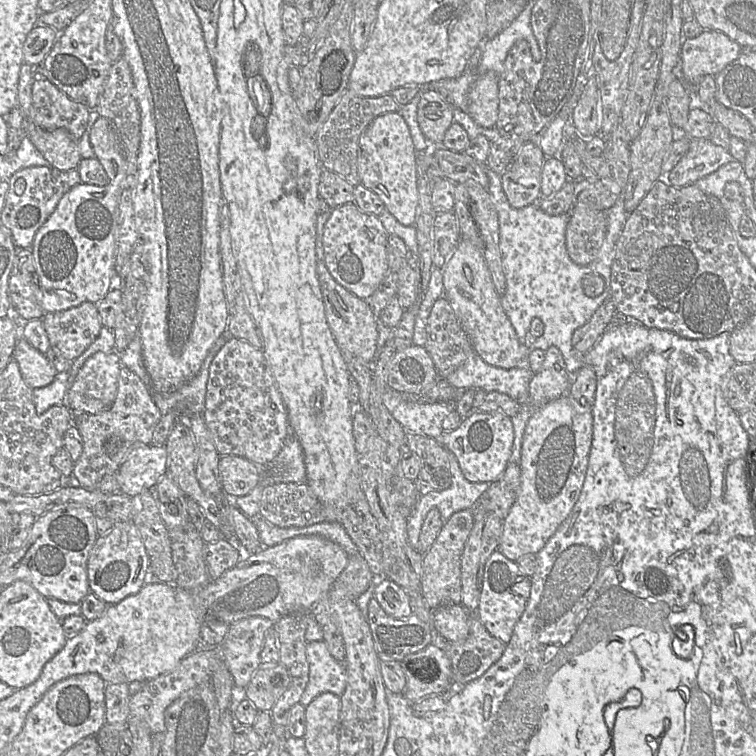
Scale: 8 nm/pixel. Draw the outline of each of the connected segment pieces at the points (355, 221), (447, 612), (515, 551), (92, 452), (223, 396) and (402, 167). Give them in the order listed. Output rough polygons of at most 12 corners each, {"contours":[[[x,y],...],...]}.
{"contours":[[[354,203],[331,209],[324,263],[366,300],[387,271],[380,219]],[[462,605],[433,610],[433,629],[446,641],[464,642],[468,611]],[[534,409],[499,551],[539,552],[581,494],[593,413]],[[125,366],[108,410],[73,413],[83,450],[72,479],[97,489],[162,417]],[[228,337],[203,411],[220,455],[272,463],[287,409],[262,349]],[[400,112],[359,139],[361,184],[404,226],[419,202],[417,153]]]}

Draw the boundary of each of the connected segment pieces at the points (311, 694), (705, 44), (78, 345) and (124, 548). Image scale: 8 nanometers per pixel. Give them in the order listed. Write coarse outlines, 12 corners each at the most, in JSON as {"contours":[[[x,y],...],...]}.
{"contours":[[[322,641],[306,645],[309,680],[299,704],[339,697],[347,671]],[[704,29],[684,38],[678,78],[694,87],[736,60],[744,48]],[[84,302],[42,318],[51,348],[73,361],[103,327]],[[132,521],[115,523],[89,555],[90,592],[116,604],[149,582]]]}

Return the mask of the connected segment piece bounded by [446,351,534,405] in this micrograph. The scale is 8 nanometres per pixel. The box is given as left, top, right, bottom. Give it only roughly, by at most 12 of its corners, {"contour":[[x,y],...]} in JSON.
{"contour":[[475,351],[446,380],[480,388],[529,405],[528,367],[487,364]]}

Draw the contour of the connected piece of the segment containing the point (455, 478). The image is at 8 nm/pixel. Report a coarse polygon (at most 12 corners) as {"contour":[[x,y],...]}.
{"contour":[[446,454],[452,478],[446,490],[421,494],[407,520],[417,551],[431,509],[445,522],[471,510],[489,483],[468,481],[455,455]]}

